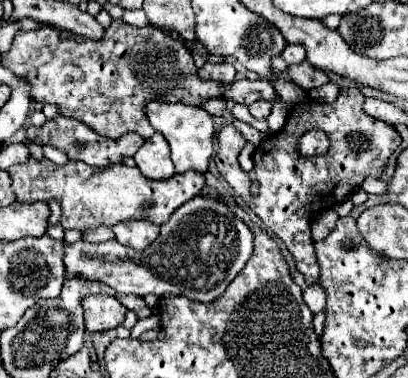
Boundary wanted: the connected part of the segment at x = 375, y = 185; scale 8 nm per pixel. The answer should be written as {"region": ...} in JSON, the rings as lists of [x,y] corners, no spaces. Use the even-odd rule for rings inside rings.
{"region":[[[366,177],[362,181],[362,189],[366,193],[382,193],[386,189],[386,183],[382,179],[374,179],[374,177]]]}

